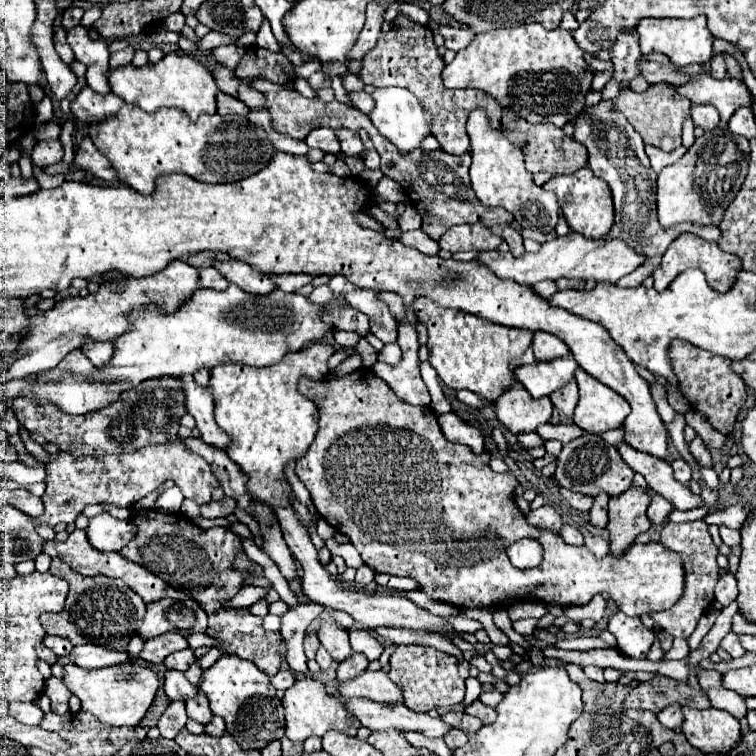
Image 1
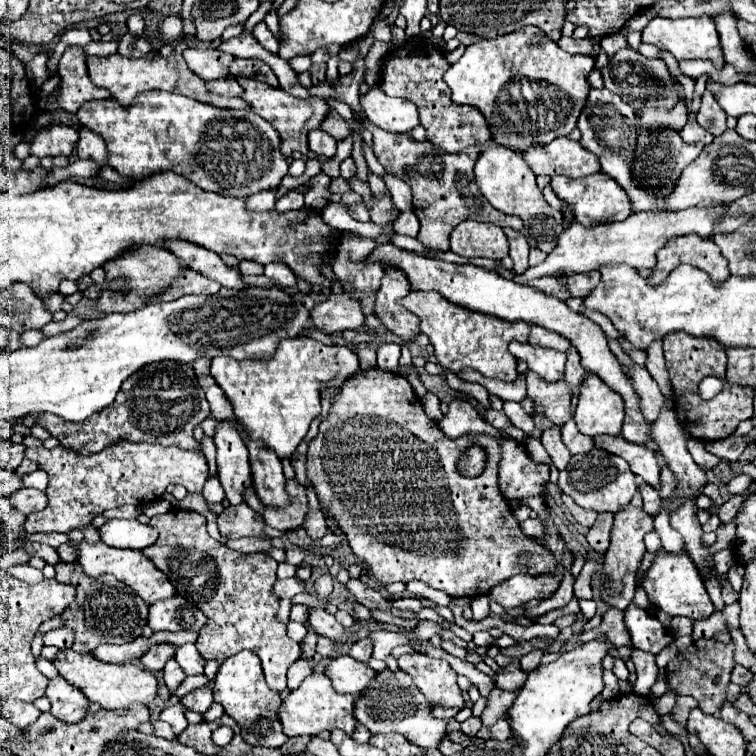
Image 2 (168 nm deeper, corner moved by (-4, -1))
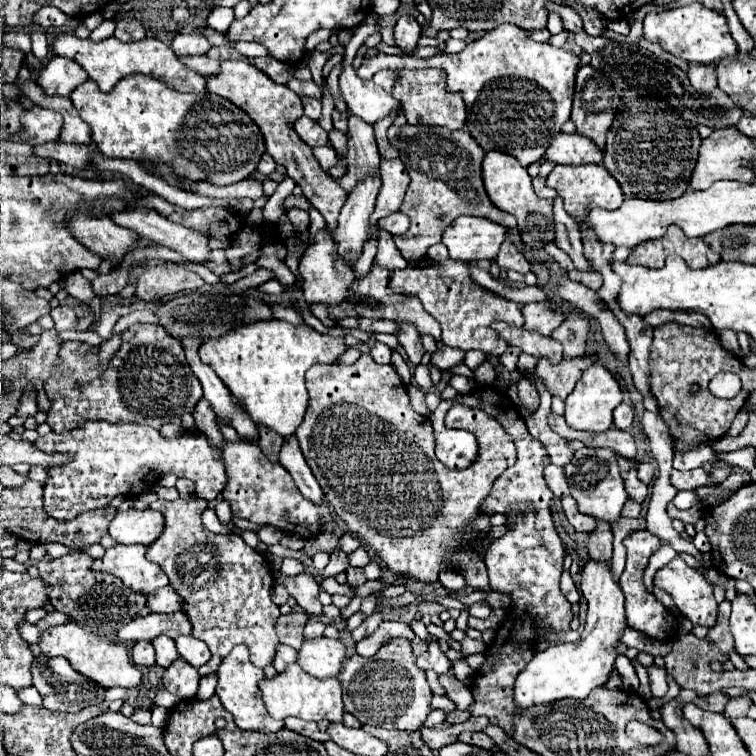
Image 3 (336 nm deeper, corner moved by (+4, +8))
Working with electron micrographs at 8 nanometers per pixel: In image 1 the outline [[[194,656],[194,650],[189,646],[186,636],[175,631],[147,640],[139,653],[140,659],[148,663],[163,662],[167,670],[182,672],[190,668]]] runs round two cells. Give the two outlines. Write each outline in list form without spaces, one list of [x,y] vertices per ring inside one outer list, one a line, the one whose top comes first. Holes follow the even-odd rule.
[[[168,631],[167,634],[158,635],[155,639],[145,642],[144,648],[139,653],[140,659],[148,663],[162,663],[168,654],[175,653],[189,646],[185,635]]]
[[[188,646],[187,648],[176,651],[175,653],[168,654],[163,663],[167,670],[178,670],[185,672],[194,662],[194,656],[194,650]]]

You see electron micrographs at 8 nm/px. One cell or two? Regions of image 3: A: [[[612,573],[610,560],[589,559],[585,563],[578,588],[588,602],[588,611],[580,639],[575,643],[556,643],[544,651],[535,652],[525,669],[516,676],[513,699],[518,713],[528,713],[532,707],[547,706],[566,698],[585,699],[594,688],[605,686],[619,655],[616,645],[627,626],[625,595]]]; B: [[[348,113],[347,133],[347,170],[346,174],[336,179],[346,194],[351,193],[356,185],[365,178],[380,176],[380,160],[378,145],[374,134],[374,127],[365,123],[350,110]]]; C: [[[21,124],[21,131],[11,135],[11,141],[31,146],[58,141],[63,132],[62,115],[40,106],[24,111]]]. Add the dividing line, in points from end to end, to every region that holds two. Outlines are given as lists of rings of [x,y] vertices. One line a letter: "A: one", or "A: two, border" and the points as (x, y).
A: one
B: one
C: one

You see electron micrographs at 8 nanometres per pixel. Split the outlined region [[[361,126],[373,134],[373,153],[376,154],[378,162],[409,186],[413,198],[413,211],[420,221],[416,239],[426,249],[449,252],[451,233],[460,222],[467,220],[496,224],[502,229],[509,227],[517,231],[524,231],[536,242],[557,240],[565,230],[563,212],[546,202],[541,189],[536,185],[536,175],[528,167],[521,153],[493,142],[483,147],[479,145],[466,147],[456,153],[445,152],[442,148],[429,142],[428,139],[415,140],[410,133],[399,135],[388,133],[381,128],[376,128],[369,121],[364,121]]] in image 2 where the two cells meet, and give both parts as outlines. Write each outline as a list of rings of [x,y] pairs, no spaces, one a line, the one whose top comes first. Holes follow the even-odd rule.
[[[364,121],[361,126],[373,134],[373,153],[376,154],[378,162],[409,186],[413,198],[413,211],[420,221],[416,239],[426,249],[449,252],[451,233],[460,222],[467,220],[496,224],[502,229],[509,227],[524,231],[522,219],[503,214],[493,208],[477,185],[474,168],[480,153],[485,151],[486,146],[475,145],[463,148],[460,152],[451,153],[436,147],[428,139],[415,140],[410,133],[399,135],[388,133],[381,128],[376,128],[369,121]]]
[[[492,142],[480,153],[474,175],[482,195],[489,204],[503,214],[522,219],[524,233],[532,240],[536,242],[557,240],[565,230],[563,212],[546,202],[541,189],[536,185],[536,175],[528,167],[521,153]]]

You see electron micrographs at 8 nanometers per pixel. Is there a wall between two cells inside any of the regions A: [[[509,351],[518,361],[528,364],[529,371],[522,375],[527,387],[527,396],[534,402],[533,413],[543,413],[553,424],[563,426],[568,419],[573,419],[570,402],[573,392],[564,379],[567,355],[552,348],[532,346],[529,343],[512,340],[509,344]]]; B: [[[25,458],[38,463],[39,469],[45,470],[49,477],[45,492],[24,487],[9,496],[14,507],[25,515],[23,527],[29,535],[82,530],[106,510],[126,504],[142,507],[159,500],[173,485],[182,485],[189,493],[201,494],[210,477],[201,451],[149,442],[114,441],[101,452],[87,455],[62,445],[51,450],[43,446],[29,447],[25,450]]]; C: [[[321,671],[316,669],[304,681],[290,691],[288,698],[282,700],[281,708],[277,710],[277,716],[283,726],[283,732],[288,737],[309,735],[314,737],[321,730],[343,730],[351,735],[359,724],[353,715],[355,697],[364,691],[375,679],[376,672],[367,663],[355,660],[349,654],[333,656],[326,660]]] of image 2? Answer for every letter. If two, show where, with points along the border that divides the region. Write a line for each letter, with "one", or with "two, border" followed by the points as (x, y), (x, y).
A: two, border (529, 371), (533, 371), (547, 381), (563, 379)
B: two, border (45, 492), (46, 503), (44, 506), (35, 512), (25, 515)
C: two, border (320, 671), (327, 677), (330, 685), (336, 691), (348, 693), (354, 697)

